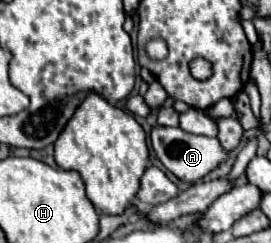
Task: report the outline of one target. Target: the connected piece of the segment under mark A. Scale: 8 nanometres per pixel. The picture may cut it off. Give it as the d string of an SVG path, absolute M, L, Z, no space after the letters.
M154 126L152 134L152 148L156 152L156 156L160 158L160 162L180 180L184 182L198 182L202 180L208 172L212 172L214 168L218 168L222 162L228 160L228 152L222 148L218 138L208 138L208 136L198 136L198 134L190 134L182 128L160 128Z

